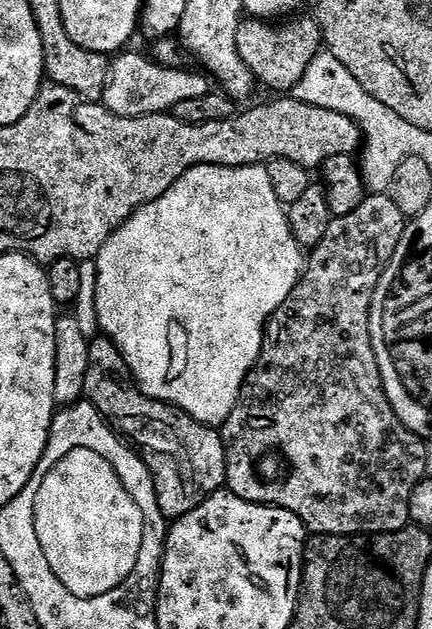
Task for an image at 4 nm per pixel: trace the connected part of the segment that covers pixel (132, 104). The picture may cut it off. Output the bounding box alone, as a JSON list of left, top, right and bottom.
[100,52,211,117]

